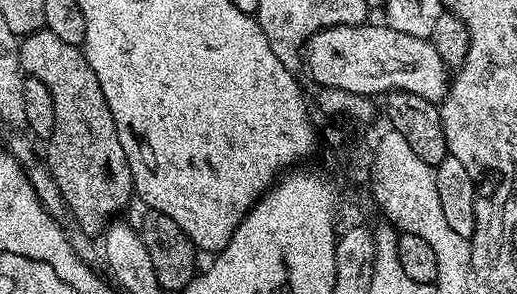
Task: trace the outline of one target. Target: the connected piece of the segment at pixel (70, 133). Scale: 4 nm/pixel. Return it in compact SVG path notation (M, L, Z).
M47 28L20 38L17 54L22 70L38 77L51 93L51 103L55 103L55 131L44 146L44 164L55 179L55 187L59 187L68 216L77 220L76 228L86 235L100 234L135 197L131 167L127 155L123 155L123 143L119 143L111 107L103 99L103 87L84 52L63 43Z

